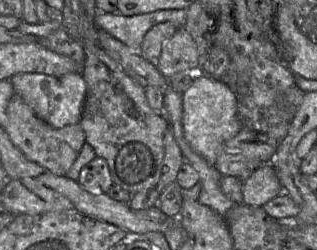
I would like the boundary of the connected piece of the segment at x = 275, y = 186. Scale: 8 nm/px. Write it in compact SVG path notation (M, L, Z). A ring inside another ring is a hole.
M271 163L256 168L242 181L243 203L262 207L283 192L282 185Z

